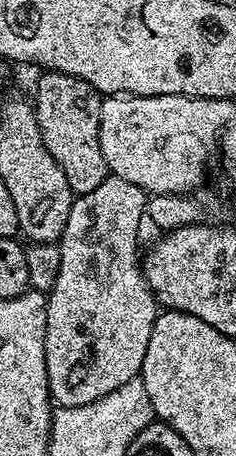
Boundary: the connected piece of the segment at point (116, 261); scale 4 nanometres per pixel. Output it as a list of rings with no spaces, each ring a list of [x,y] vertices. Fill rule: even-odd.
[[[114,175],[104,179],[98,188],[90,193],[76,196],[72,203],[71,211],[68,213],[67,223],[61,238],[58,240],[60,249],[59,276],[55,279],[55,285],[47,293],[47,329],[44,333],[44,360],[47,361],[47,377],[50,398],[56,406],[65,408],[78,408],[81,405],[87,405],[99,397],[106,396],[107,393],[114,392],[127,381],[136,378],[140,372],[143,363],[143,357],[147,351],[147,342],[150,341],[151,329],[154,327],[154,321],[159,314],[159,304],[154,297],[150,286],[147,285],[144,270],[141,266],[141,253],[137,251],[137,241],[139,239],[139,227],[144,222],[148,204],[147,193],[137,185],[132,185],[129,181],[124,181]]]

